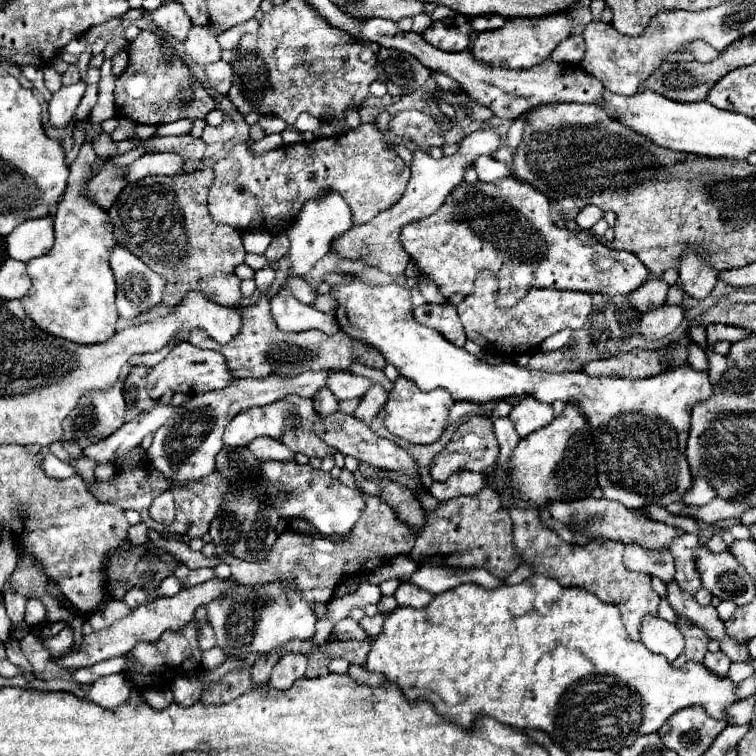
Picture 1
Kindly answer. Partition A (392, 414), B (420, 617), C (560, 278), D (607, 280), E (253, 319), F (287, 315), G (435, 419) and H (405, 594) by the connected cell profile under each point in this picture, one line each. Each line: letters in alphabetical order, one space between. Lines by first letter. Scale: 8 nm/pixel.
A G
B
C D
E
F
H

